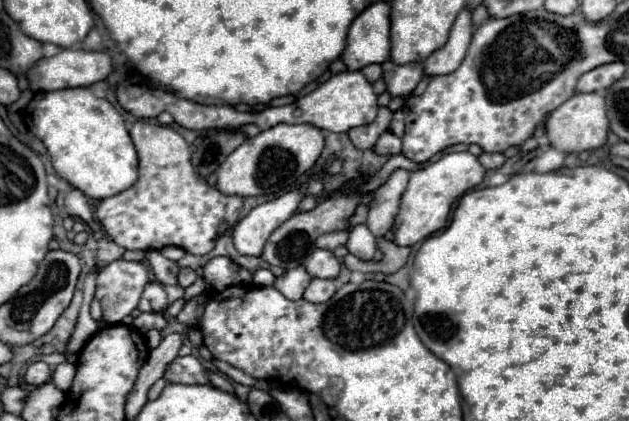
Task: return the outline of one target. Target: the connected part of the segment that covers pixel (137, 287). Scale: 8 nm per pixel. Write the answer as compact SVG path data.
M115 260L109 266L105 266L97 274L97 292L95 292L95 298L101 302L103 322L109 324L109 326L113 326L113 324L119 324L125 316L129 316L137 308L141 292L143 292L143 286L147 282L149 282L149 270L141 262Z

